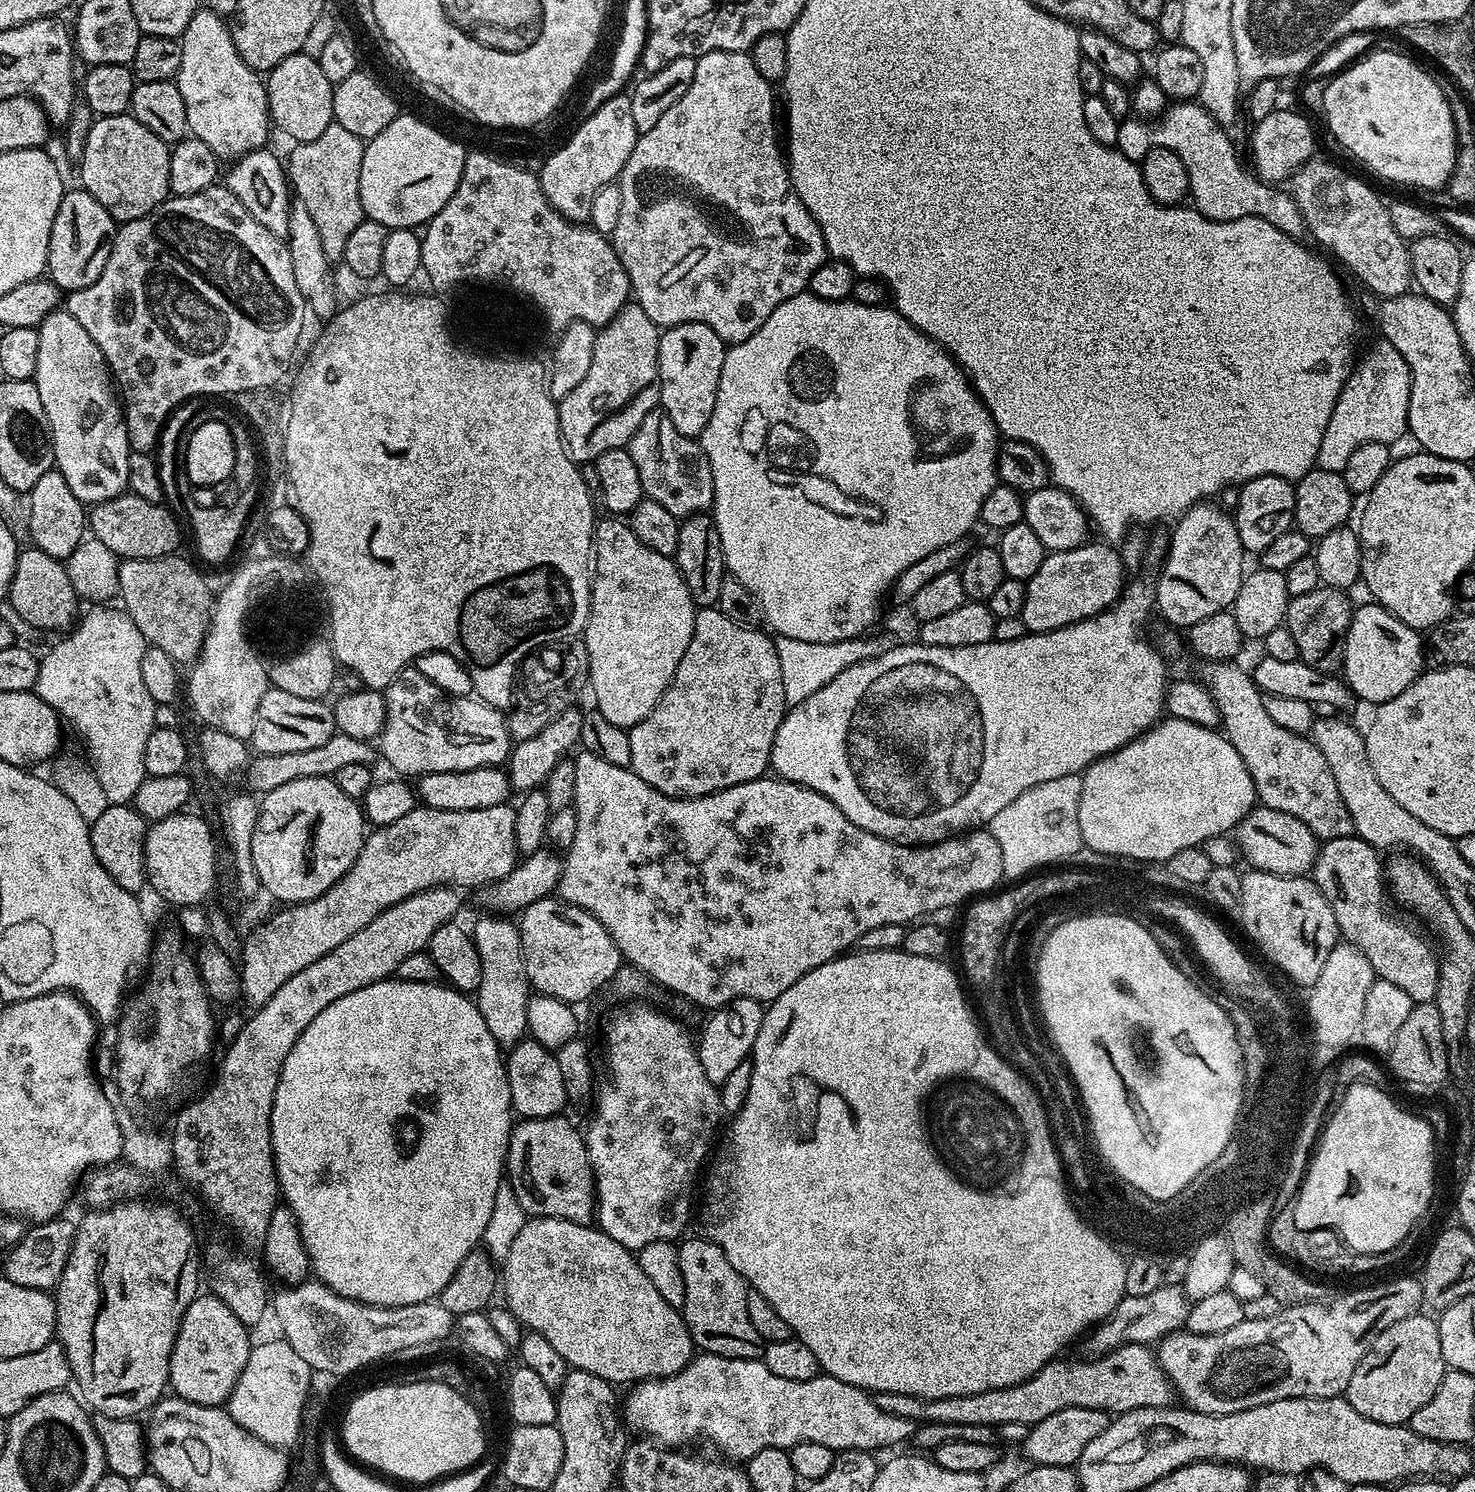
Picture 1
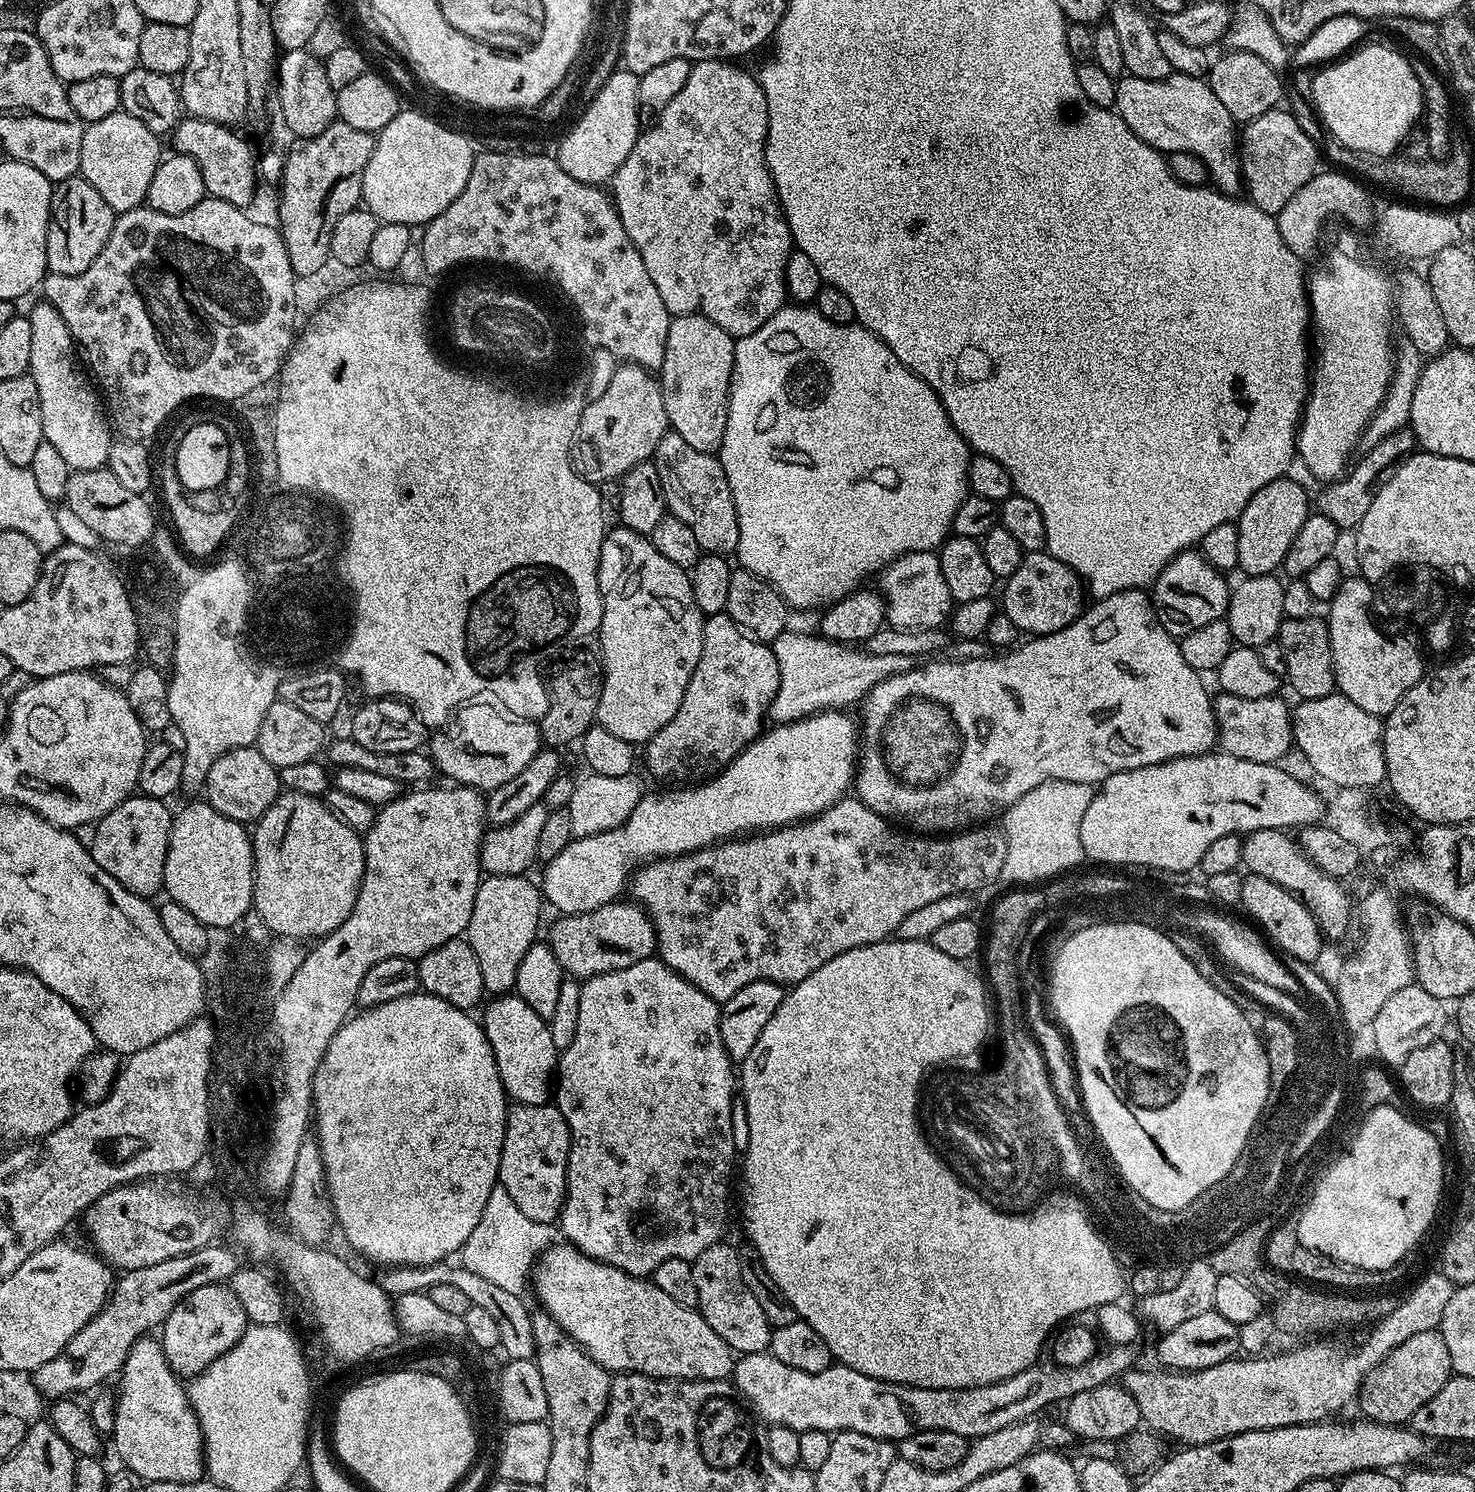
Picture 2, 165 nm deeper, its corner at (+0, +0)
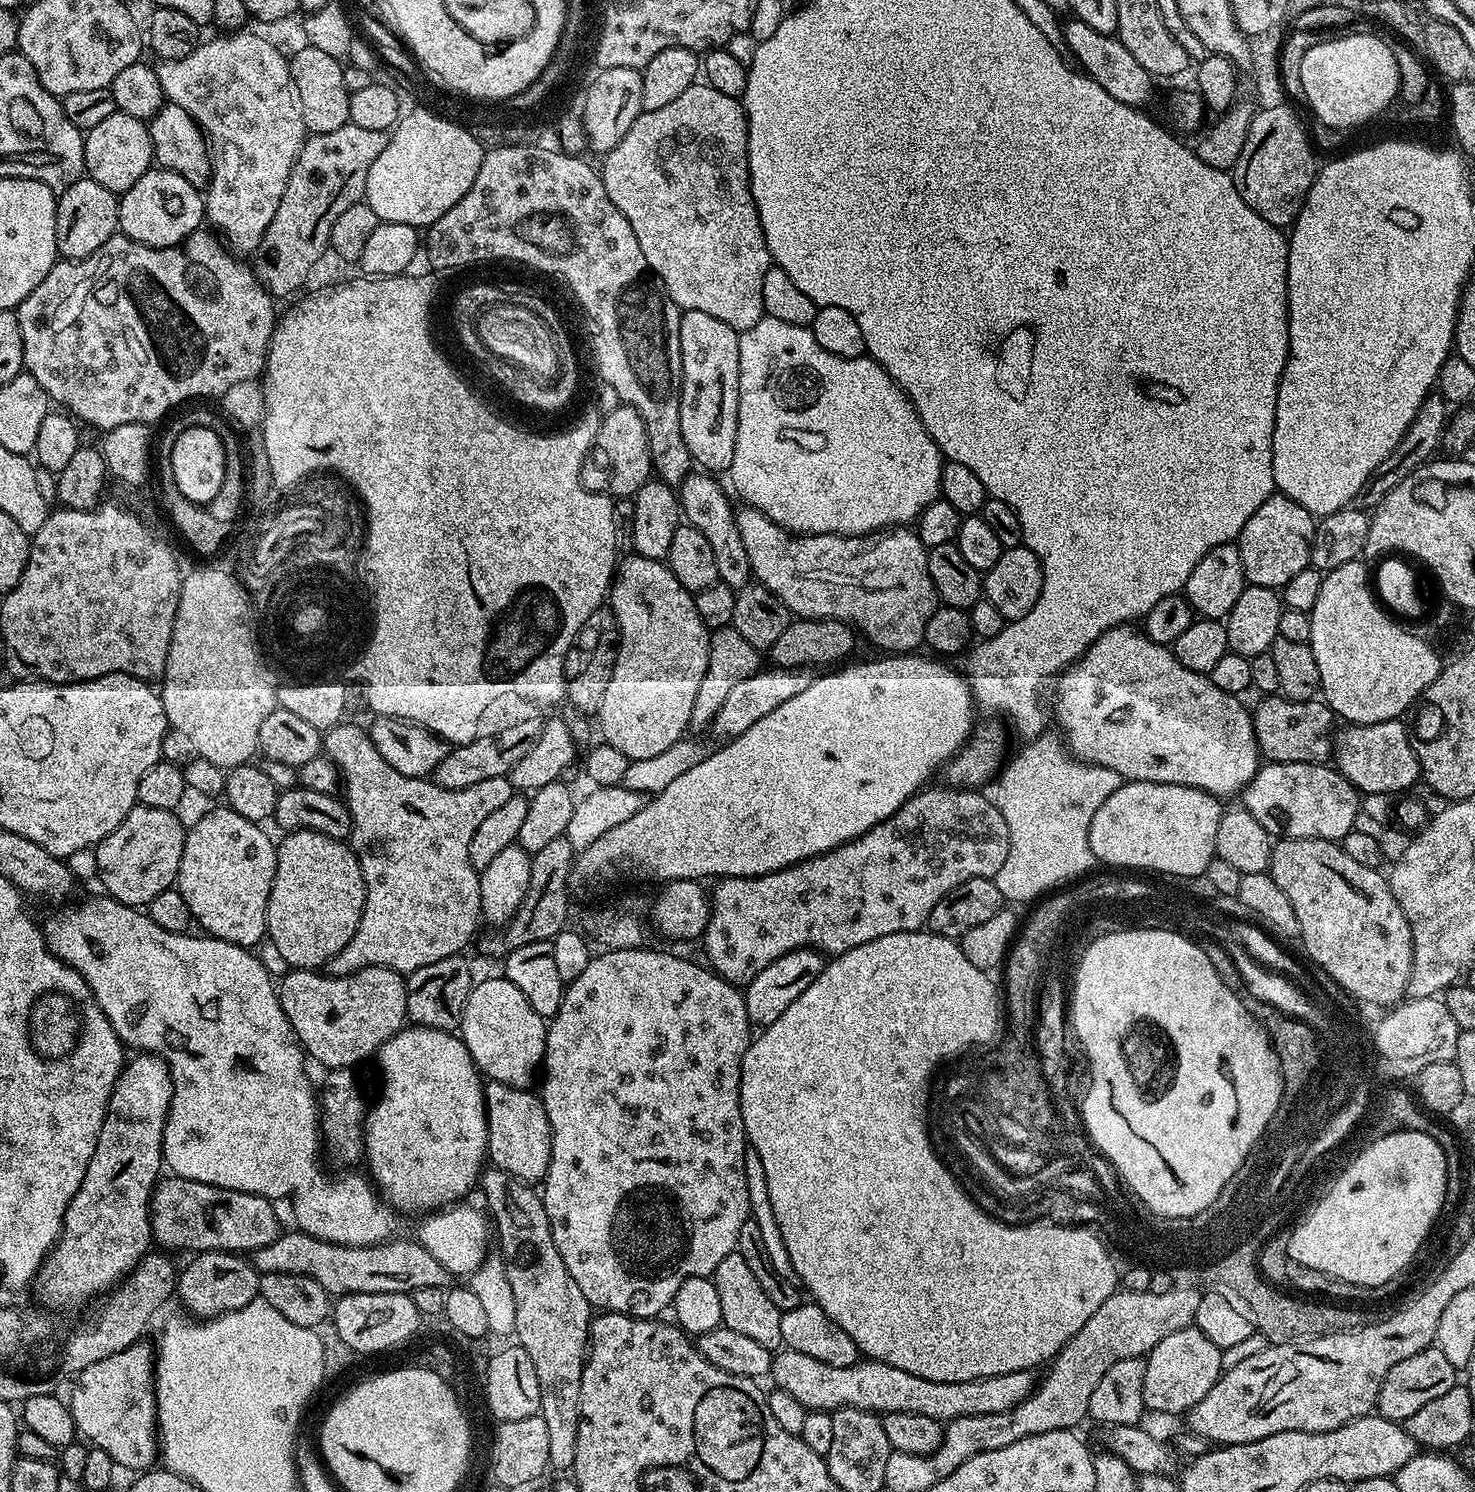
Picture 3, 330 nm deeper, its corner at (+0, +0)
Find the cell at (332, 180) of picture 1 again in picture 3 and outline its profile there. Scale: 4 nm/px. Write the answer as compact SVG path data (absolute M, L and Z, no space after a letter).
M352 123L338 126L338 130L317 132L305 139L302 150L290 170L290 178L286 182L286 190L282 194L282 202L278 202L278 210L274 210L274 218L270 226L266 226L266 234L260 247L254 253L254 271L264 285L264 289L273 298L291 297L301 291L312 267L329 251L330 230L334 230L334 221L347 208L361 203L366 190L366 174L370 174L370 166L374 166L374 158L386 150L389 133L382 130L365 130Z

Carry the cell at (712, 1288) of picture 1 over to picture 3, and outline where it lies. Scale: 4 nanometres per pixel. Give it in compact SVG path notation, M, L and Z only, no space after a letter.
M739 1250L726 1254L726 1258L718 1262L714 1283L718 1290L718 1303L722 1305L723 1327L734 1330L734 1334L746 1334L746 1338L754 1338L758 1346L776 1350L783 1345L780 1308L774 1306L770 1298L766 1298L766 1290L758 1286L758 1278L754 1278L754 1270L746 1266L746 1258L742 1258Z

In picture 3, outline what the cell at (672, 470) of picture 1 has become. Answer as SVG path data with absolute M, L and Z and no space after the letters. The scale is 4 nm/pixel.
M703 470L689 474L678 486L680 510L683 519L693 524L710 542L714 549L714 559L718 561L718 581L734 589L742 589L753 579L752 563L746 554L746 542L742 542L742 534L738 534L736 525L737 509L732 508L724 488L715 475Z

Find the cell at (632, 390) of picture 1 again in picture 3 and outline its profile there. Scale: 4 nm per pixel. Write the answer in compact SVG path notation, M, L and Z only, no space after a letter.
M621 406L612 412L603 413L598 434L582 462L580 481L584 489L587 492L597 492L600 496L632 498L653 472L646 426L638 410Z

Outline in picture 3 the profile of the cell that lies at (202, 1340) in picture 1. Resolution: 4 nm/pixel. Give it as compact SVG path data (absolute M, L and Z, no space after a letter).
M202 1252L191 1257L192 1260L185 1268L181 1267L178 1272L175 1295L180 1296L184 1303L184 1308L196 1318L211 1318L221 1316L227 1312L238 1310L246 1306L251 1300L257 1299L260 1294L261 1273L257 1272L255 1266L250 1263L243 1255L234 1252Z

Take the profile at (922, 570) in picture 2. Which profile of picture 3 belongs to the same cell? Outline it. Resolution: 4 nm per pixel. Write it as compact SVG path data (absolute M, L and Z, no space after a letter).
M741 507L736 514L738 534L746 542L746 554L752 563L753 577L770 594L787 606L796 618L809 620L843 620L852 625L861 637L884 648L888 654L912 654L924 644L926 622L935 614L938 597L930 578L928 549L908 526L893 526L887 530L868 532L864 536L797 534L776 524L756 508Z

